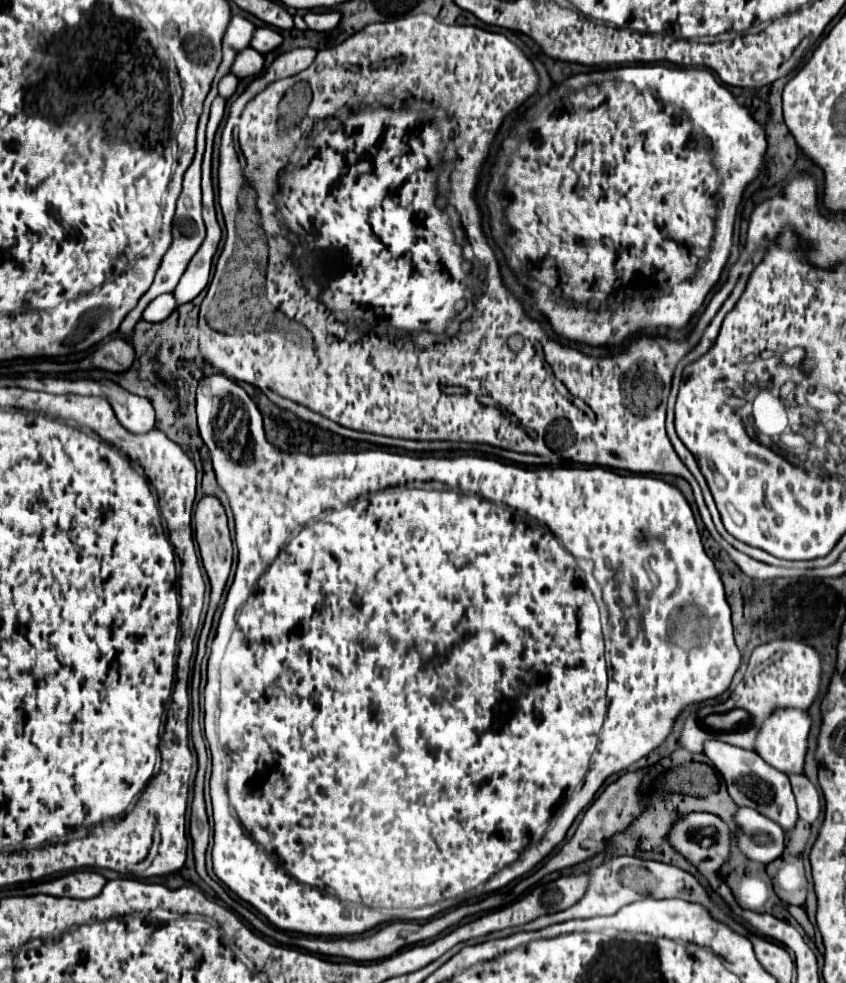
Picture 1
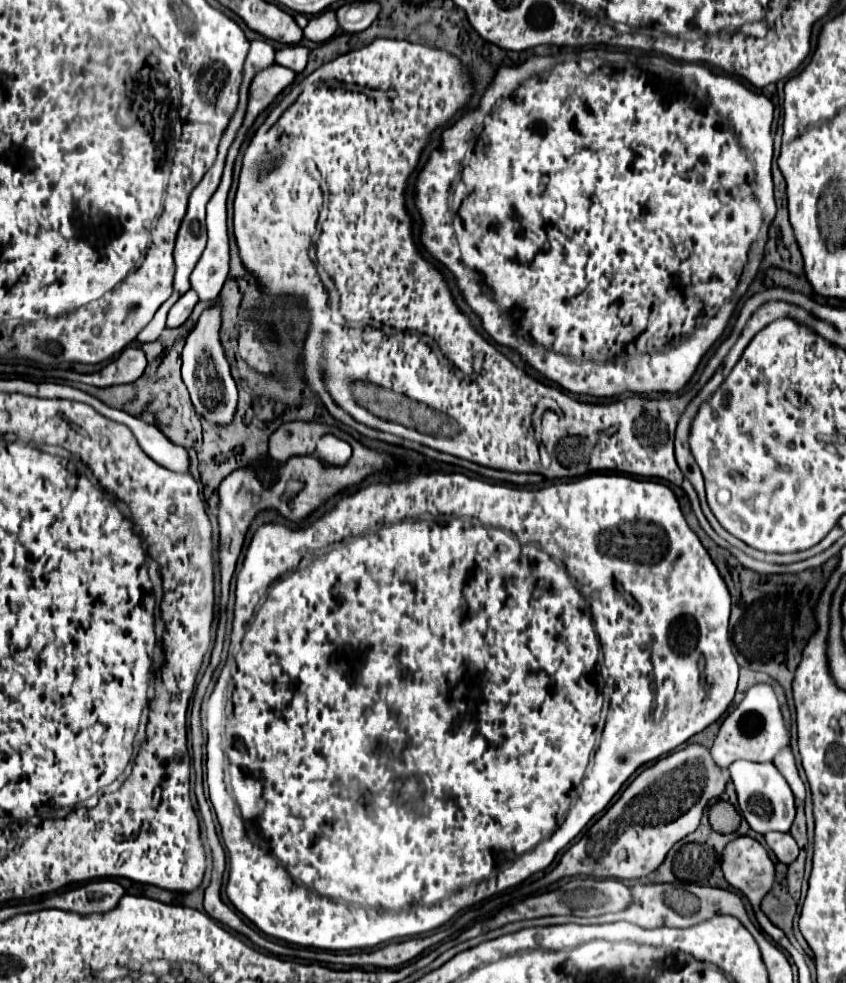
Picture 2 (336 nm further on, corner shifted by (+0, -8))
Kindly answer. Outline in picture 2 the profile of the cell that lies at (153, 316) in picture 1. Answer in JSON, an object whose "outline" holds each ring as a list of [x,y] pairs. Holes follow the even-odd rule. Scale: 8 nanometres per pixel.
{"outline":[[[193,290],[185,292],[185,294],[171,306],[169,316],[167,316],[167,328],[177,328],[177,326],[181,326],[181,324],[191,316],[191,312],[193,312],[197,300],[199,300],[199,298],[197,298],[197,294],[195,294]]]}

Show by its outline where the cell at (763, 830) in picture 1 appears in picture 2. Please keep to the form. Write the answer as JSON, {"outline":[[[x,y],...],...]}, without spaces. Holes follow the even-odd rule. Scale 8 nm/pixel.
{"outline":[[[767,832],[765,842],[771,848],[771,852],[777,856],[777,860],[783,862],[783,864],[791,864],[799,856],[799,846],[797,846],[797,842],[793,840],[791,834]]]}

